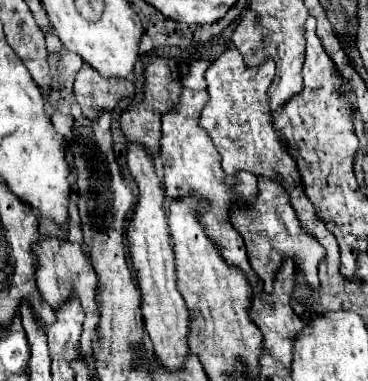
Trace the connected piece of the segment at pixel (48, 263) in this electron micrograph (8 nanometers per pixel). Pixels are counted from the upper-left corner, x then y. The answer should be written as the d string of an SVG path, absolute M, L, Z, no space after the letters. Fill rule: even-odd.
M40 237L38 243L32 245L32 253L36 255L38 263L36 263L36 281L38 281L38 289L42 293L42 297L56 309L60 307L68 295L72 291L78 293L82 309L84 309L84 333L80 337L80 349L84 353L84 359L88 359L94 365L94 357L92 357L92 341L96 339L96 323L98 323L98 309L96 309L96 273L92 269L92 263L88 261L88 257L82 253L82 247L78 243L72 243L68 239L58 239L58 237Z

